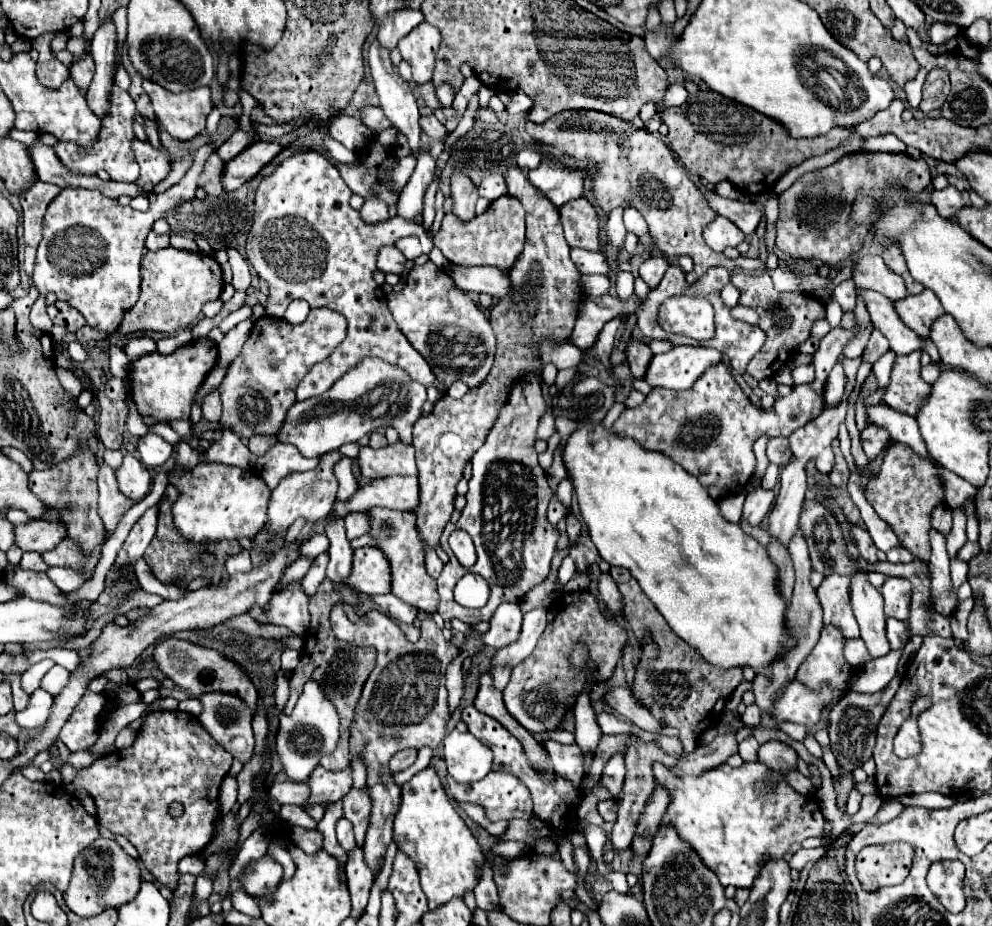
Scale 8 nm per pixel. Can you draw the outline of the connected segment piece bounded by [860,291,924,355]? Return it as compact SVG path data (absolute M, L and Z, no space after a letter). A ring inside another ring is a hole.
M860 291L860 295L866 301L874 327L884 333L884 337L890 341L890 349L896 355L908 355L924 349L922 337L918 337L912 329L908 329L902 323L890 299L886 299L884 295L878 295L876 291Z

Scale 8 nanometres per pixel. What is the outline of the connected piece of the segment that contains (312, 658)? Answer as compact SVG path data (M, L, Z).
M326 579L318 587L318 591L310 597L310 617L312 617L312 621L310 621L310 627L304 635L304 647L302 647L302 653L300 653L300 663L290 673L290 699L284 707L284 715L290 715L298 697L300 697L304 683L308 683L308 681L318 681L324 695L334 703L338 717L340 717L340 741L338 741L338 747L332 753L322 755L322 759L320 759L320 765L328 771L342 771L350 761L348 759L348 737L350 737L350 723L352 723L352 717L354 717L354 707L360 699L360 693L362 693L362 687L364 687L368 675L372 673L372 669L376 665L374 647L356 647L356 645L350 645L350 643L336 639L336 635L332 633L330 611L336 603L348 599L346 595L342 595L342 597L340 595L342 595L342 591L334 591L334 585Z

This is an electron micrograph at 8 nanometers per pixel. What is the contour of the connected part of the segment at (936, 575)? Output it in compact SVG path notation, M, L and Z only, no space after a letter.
M930 531L930 545L932 545L932 557L930 557L930 595L934 601L934 609L940 615L950 617L958 607L958 597L952 591L950 581L950 557L946 553L946 537L938 531Z

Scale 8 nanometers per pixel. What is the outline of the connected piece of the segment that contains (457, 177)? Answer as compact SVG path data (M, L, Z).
M456 171L452 175L452 189L450 189L450 197L454 199L452 205L452 215L458 217L460 221L468 223L470 219L476 217L474 213L474 205L478 199L478 189L472 185L472 181L462 175L460 171Z

